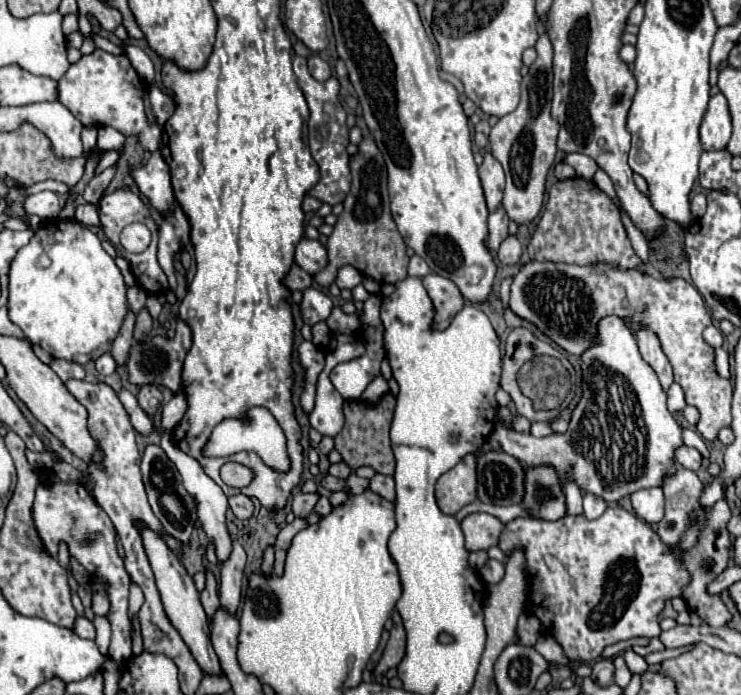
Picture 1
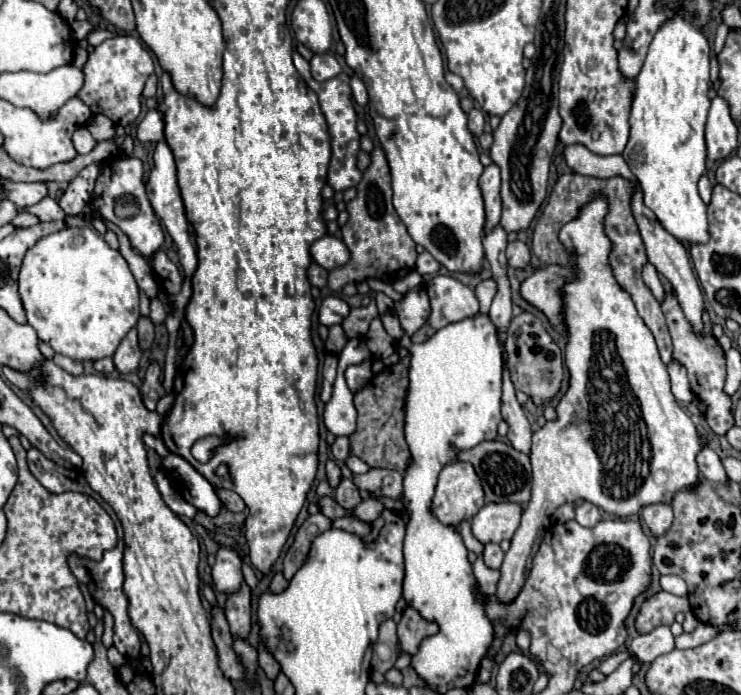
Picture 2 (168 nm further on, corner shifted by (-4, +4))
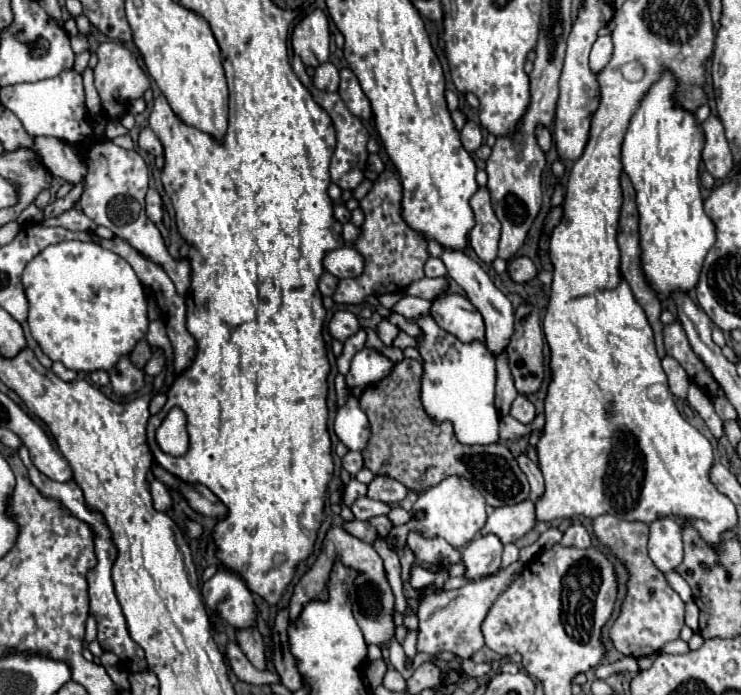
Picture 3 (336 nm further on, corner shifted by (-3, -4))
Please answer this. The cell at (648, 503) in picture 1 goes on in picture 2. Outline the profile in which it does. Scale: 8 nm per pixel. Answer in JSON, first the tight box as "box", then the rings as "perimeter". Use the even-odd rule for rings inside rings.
{"box":[642,503,674,537],"perimeter":[[[664,503],[644,507],[642,517],[644,517],[644,521],[646,521],[646,525],[654,537],[664,537],[668,533],[668,529],[672,527],[672,521],[674,521],[672,507],[664,505]]]}

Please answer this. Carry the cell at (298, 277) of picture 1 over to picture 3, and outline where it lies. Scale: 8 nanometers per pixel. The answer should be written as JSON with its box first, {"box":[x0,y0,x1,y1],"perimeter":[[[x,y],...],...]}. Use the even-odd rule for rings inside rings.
{"box":[319,273,337,297],"perimeter":[[[323,273],[321,279],[319,279],[319,291],[321,291],[321,295],[331,297],[335,293],[335,287],[337,287],[337,277],[333,277],[331,273]]]}

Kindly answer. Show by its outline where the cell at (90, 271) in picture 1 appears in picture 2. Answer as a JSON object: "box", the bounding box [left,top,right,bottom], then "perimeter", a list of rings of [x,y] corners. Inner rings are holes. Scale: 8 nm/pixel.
{"box":[18,225,140,361],"perimeter":[[[90,225],[66,227],[64,231],[40,239],[32,249],[28,249],[28,255],[24,257],[18,285],[28,323],[36,329],[38,337],[56,353],[74,361],[96,361],[110,357],[124,335],[136,327],[140,319],[140,289],[126,259],[120,255],[120,251],[112,249]]]}

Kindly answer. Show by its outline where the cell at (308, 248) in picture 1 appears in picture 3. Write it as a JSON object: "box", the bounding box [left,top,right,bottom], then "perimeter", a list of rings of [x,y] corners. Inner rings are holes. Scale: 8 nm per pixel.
{"box":[323,247,363,279],"perimeter":[[[339,247],[325,255],[323,267],[337,279],[357,277],[363,271],[363,257],[353,247]]]}

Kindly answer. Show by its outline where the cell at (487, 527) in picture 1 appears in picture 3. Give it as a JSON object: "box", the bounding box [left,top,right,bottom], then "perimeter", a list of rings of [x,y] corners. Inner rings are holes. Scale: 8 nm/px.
{"box":[481,501,535,545],"perimeter":[[[533,501],[517,503],[515,507],[497,507],[487,517],[481,535],[497,535],[503,545],[519,541],[535,527],[535,505]]]}

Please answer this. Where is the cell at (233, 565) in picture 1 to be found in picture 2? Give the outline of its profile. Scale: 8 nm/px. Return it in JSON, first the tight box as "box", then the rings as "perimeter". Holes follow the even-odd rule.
{"box":[226,583,252,639],"perimeter":[[[244,583],[238,593],[232,593],[226,601],[226,619],[230,623],[230,631],[236,639],[248,639],[252,629],[252,593],[250,587]]]}

